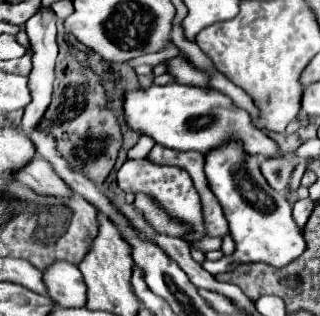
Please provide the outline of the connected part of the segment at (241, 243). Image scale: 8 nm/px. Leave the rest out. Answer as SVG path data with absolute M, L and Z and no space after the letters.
M230 140L212 148L204 154L204 172L208 178L208 186L222 204L224 216L230 226L230 238L234 240L234 252L230 256L222 256L216 262L206 260L202 266L212 274L230 272L244 262L266 262L276 268L292 262L304 252L302 230L292 220L290 202L272 190L266 178L260 172L260 156L244 152L242 144Z

